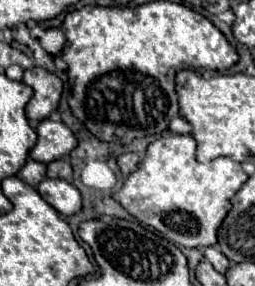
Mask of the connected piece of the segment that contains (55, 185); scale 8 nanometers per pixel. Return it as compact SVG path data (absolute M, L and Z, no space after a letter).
M45 177L37 185L39 195L59 211L59 215L69 217L73 213L81 211L81 195L77 187L65 179L49 179Z

